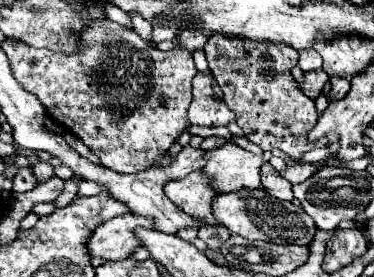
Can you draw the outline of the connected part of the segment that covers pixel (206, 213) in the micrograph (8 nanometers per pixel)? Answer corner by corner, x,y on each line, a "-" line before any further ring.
197,170
181,180
171,180
165,184
165,194
175,206
179,206
185,214
191,214
197,222
203,222
205,226
219,224
211,214
211,202
219,196
219,192
211,186
209,174

